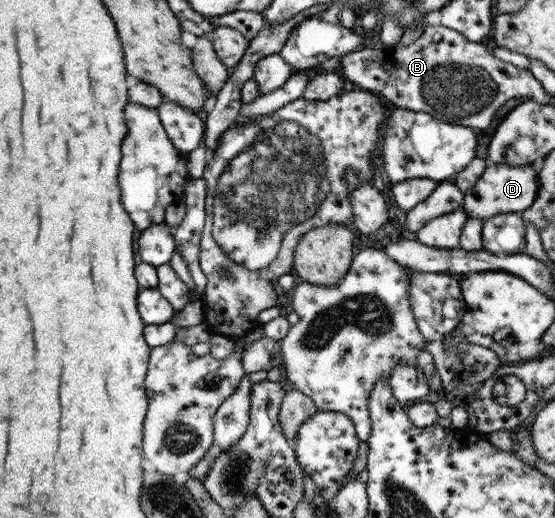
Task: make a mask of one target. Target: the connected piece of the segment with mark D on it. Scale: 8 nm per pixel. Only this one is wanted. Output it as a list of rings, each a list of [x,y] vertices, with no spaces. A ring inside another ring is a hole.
[[[538,164],[527,167],[511,167],[511,165],[493,165],[487,167],[477,183],[464,193],[462,210],[468,218],[485,220],[500,213],[522,212],[533,205],[538,192]]]

